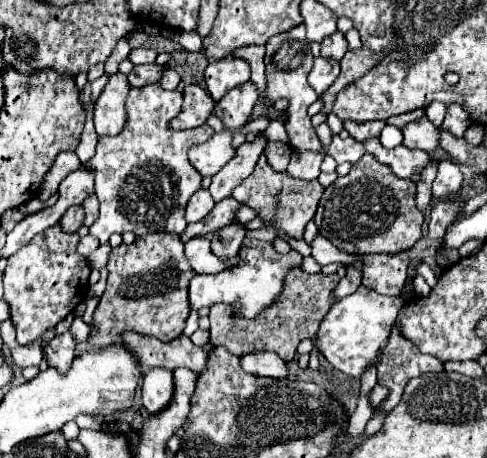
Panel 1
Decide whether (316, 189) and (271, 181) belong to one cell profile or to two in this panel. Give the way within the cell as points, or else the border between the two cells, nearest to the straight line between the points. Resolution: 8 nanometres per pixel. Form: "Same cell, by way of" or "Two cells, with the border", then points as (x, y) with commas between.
Same cell, by way of (309, 188), (284, 177)

